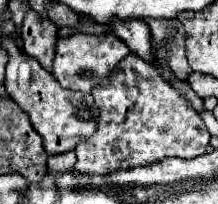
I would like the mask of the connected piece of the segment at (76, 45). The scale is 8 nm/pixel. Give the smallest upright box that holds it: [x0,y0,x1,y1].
[51,32,129,92]

